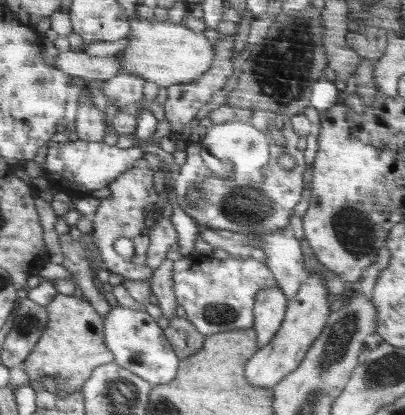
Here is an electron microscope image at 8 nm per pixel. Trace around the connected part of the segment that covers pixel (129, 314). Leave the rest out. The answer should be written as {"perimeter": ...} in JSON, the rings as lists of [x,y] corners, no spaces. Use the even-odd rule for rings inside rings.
{"perimeter":[[[118,304],[106,318],[105,334],[116,362],[151,381],[154,386],[169,384],[178,375],[182,358],[176,354],[165,329],[150,313]]]}

